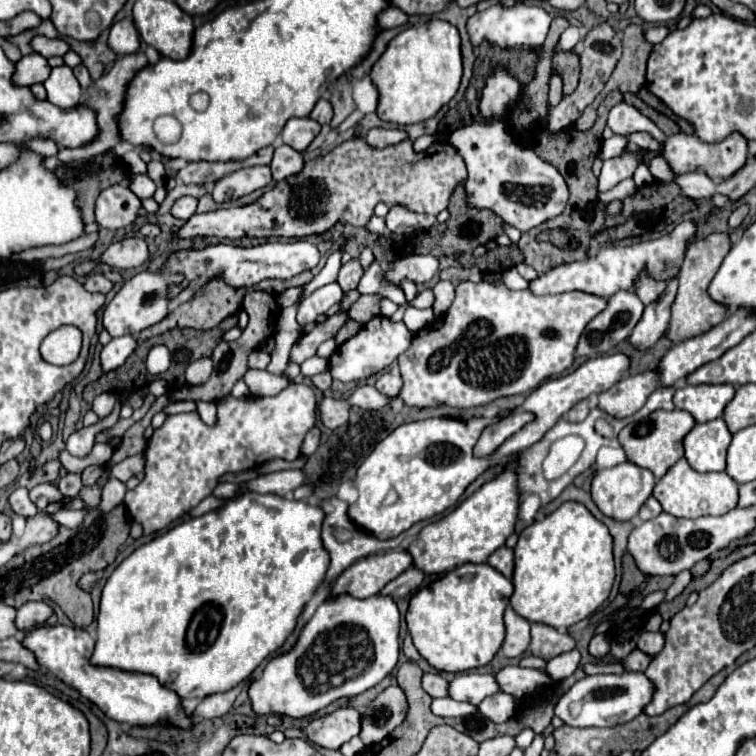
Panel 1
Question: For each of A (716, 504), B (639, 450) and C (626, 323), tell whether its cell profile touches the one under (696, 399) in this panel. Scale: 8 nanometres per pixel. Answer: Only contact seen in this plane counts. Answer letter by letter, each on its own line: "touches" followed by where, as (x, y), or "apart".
A: apart
B: touches (687, 412)
C: apart

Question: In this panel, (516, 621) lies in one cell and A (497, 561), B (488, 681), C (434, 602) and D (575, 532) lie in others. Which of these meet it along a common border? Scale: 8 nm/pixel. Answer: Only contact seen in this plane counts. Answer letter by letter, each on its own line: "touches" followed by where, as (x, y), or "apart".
A: apart
B: apart
C: touches (504, 629)
D: touches (519, 614)

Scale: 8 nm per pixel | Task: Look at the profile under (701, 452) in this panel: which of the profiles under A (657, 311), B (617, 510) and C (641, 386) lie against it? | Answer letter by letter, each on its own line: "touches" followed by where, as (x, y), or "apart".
A: apart
B: apart
C: apart

